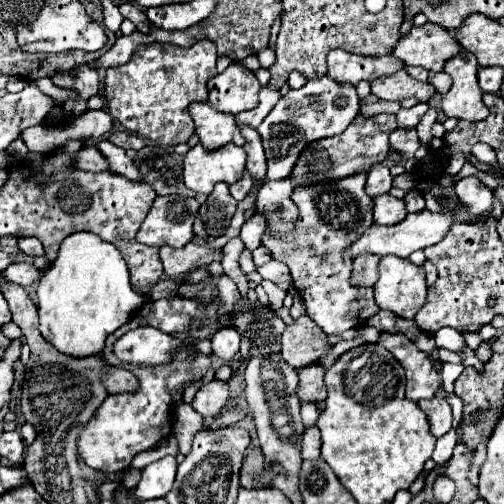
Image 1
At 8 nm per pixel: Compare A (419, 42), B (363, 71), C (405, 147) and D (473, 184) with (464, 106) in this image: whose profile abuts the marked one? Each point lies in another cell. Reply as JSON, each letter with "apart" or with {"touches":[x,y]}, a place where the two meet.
{"A":{"touches":[449,59]},"B":"apart","C":"apart","D":"apart"}

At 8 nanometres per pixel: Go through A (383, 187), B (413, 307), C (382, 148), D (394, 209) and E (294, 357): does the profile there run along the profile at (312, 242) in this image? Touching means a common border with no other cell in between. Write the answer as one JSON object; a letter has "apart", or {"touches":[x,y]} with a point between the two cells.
{"A":{"touches":[364,188]},"B":{"touches":[374,299]},"C":{"touches":[346,176]},"D":{"touches":[373,211]},"E":{"touches":[316,324]}}

